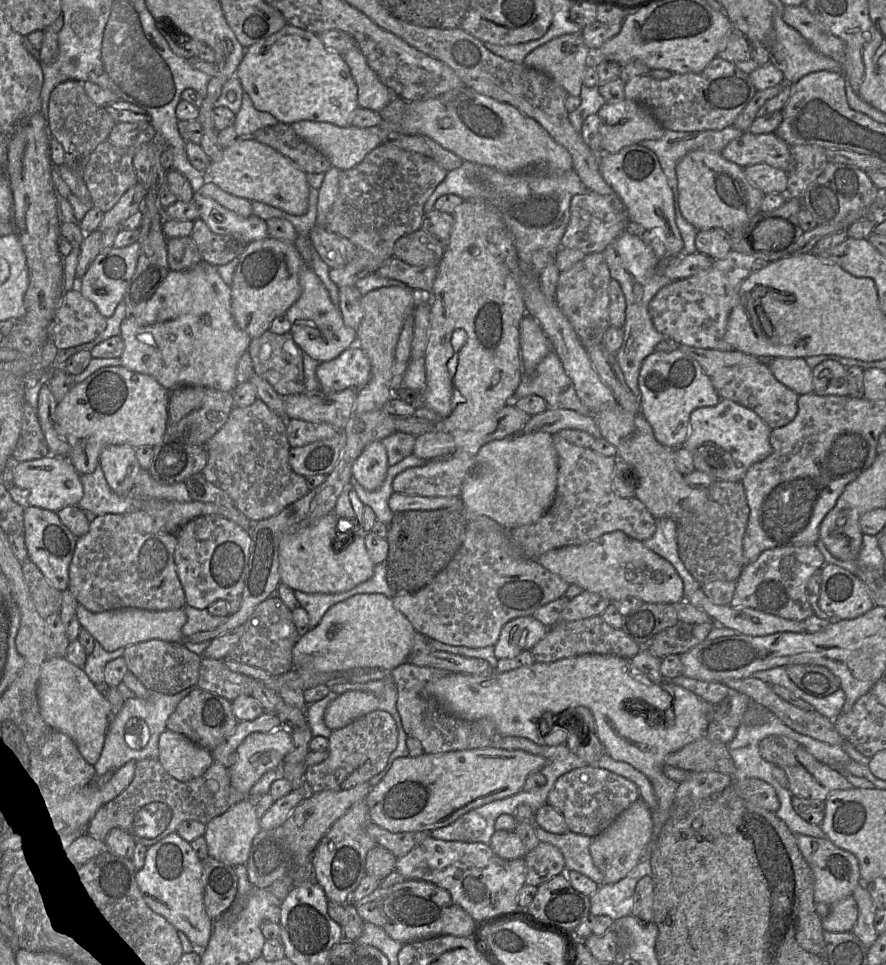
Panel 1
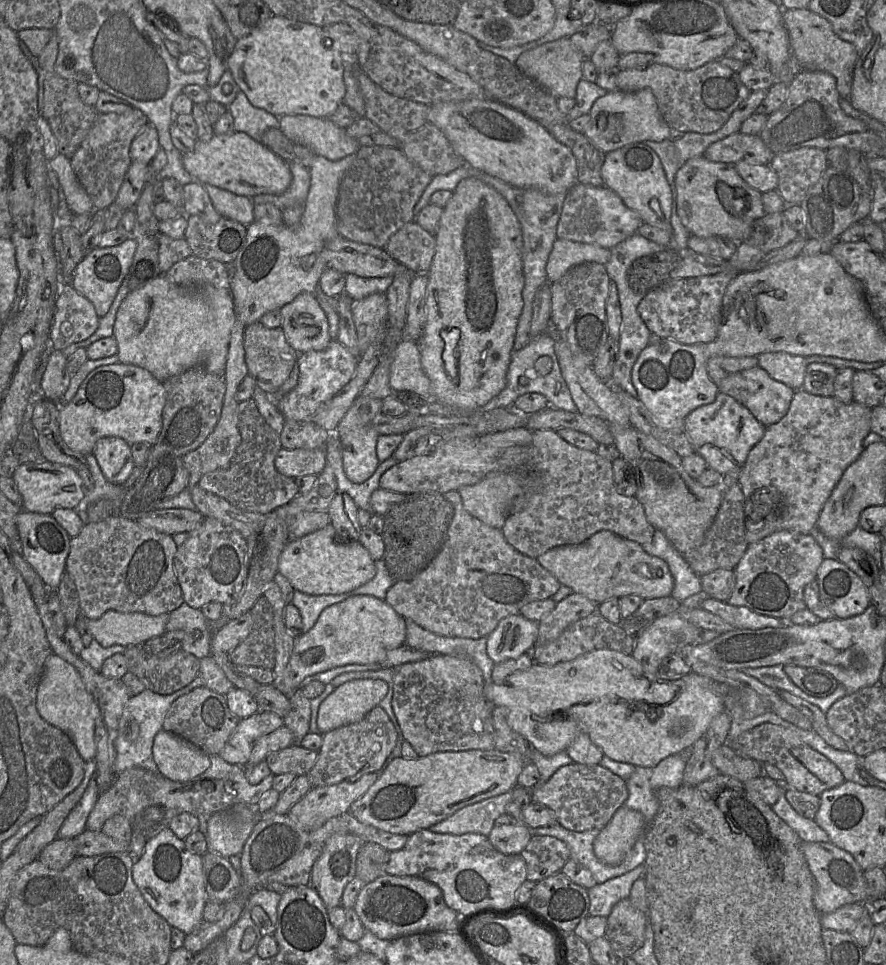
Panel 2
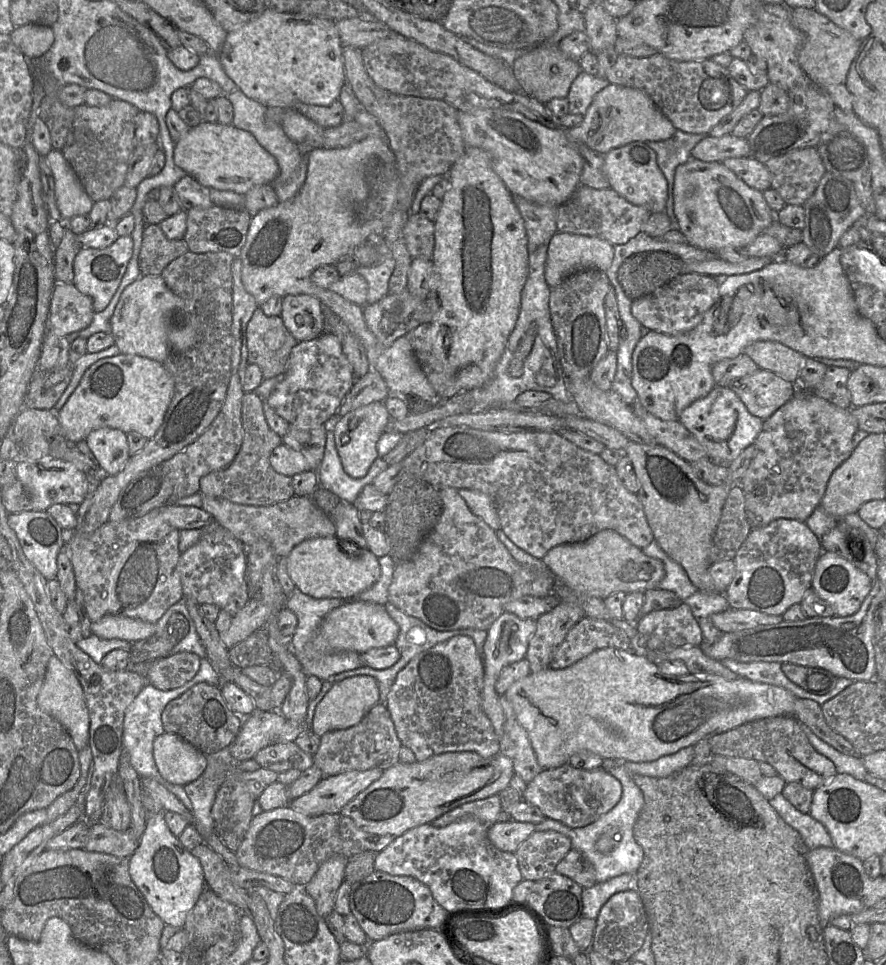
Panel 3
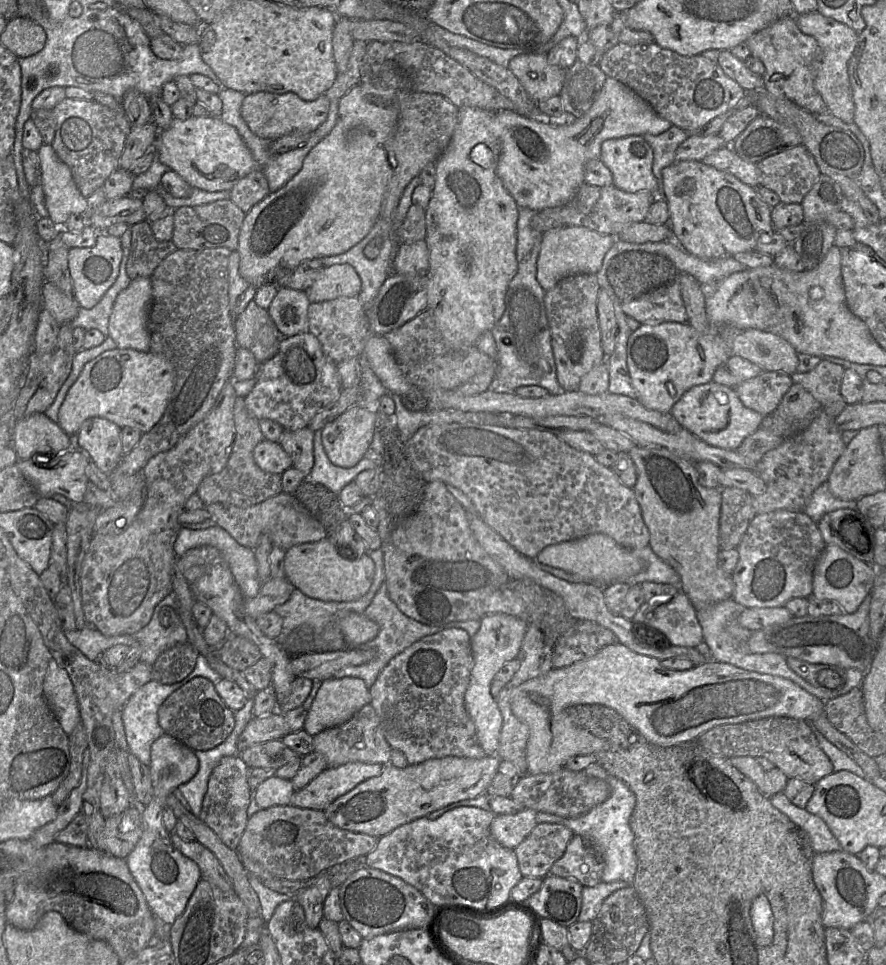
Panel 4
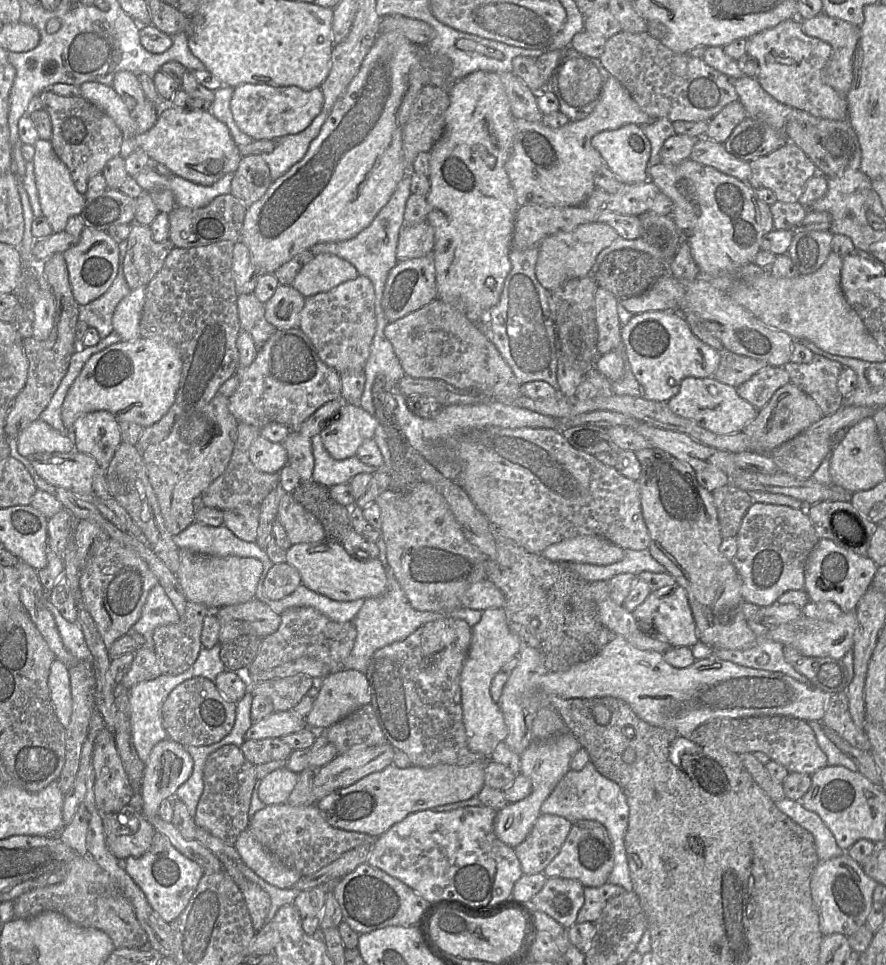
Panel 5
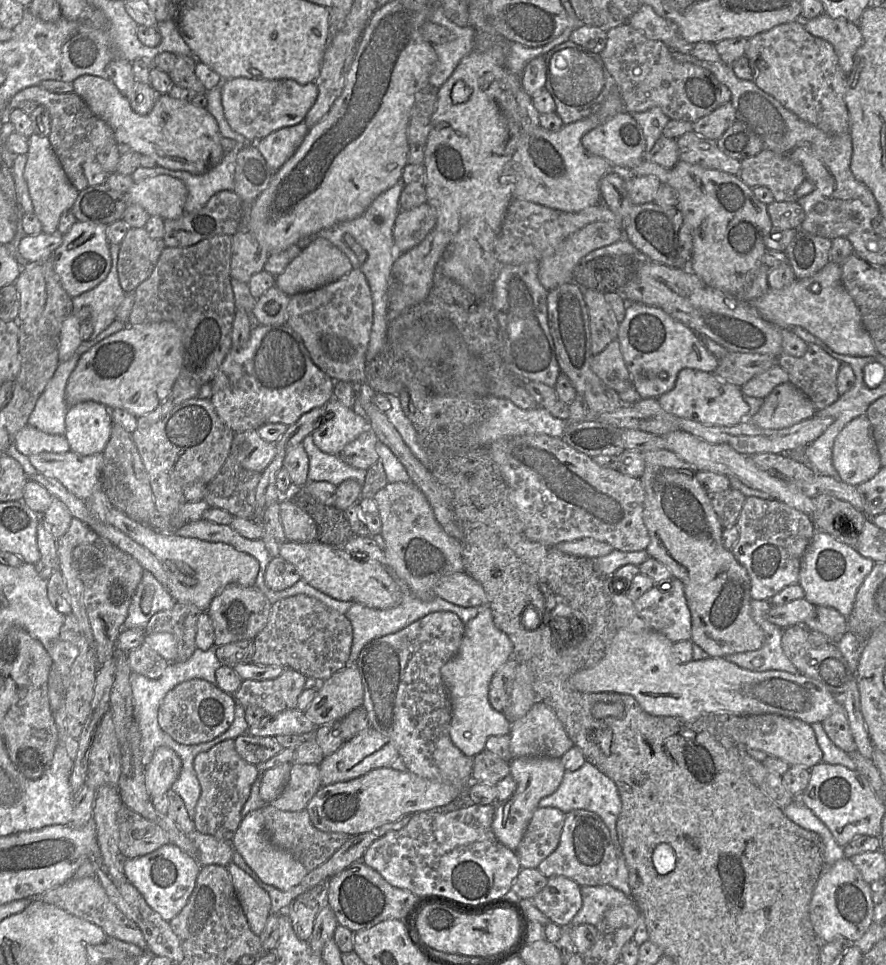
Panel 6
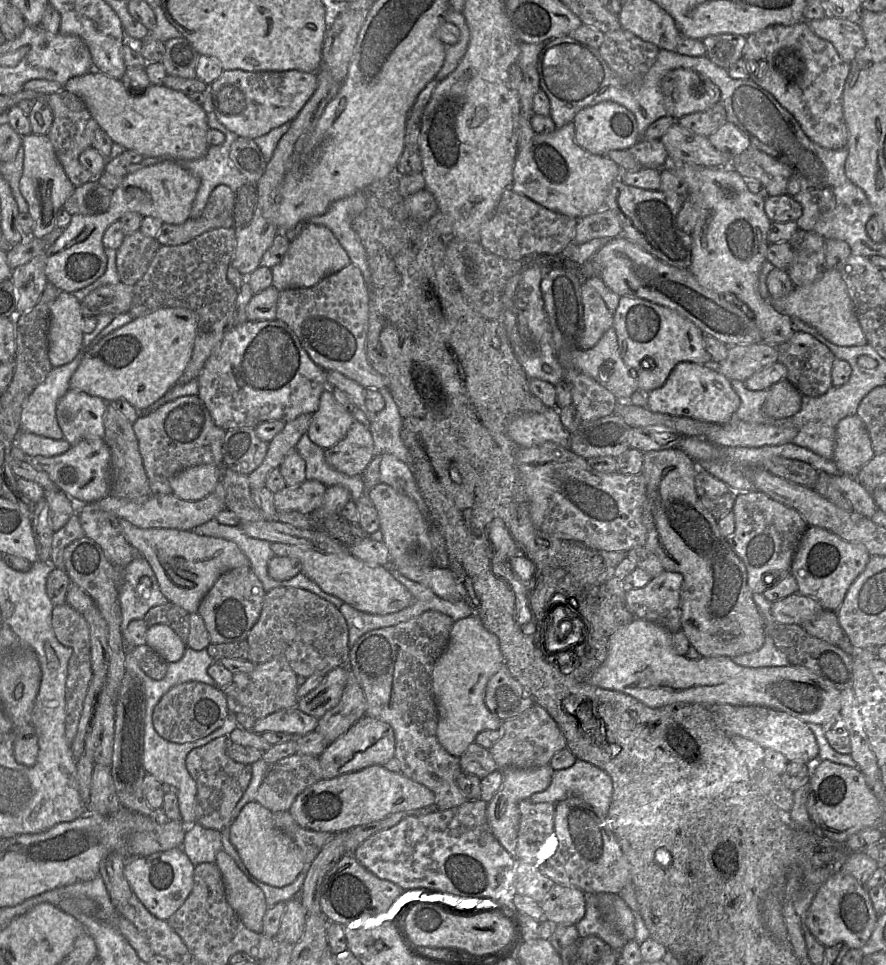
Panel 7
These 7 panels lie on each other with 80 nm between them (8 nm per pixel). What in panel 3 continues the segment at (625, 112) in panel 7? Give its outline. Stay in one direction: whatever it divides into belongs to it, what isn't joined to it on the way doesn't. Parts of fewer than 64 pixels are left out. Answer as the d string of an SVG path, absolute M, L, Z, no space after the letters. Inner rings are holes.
M631 142L606 153L604 172L610 187L631 204L646 207L650 213L665 211L667 181L657 165L655 152L645 142Z

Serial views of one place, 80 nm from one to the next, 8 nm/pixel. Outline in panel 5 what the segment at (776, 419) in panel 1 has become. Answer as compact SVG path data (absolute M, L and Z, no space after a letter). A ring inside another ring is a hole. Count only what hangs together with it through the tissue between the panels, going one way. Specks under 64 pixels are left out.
M767 366L736 388L738 395L758 410L764 407L773 394L790 382L784 367Z

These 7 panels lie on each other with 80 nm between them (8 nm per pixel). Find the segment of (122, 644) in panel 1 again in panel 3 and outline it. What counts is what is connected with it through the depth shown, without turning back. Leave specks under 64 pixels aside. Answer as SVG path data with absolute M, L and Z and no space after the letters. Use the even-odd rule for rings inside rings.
M106 615L99 621L91 622L91 633L102 639L121 639L130 643L149 638L155 634L155 624L145 622L136 618L129 618L123 616Z

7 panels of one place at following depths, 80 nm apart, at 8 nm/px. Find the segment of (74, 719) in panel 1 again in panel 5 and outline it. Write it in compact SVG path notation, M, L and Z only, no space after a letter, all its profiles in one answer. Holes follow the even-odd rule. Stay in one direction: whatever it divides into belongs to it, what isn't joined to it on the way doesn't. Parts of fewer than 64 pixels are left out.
M59 660L51 664L48 687L56 715L66 729L72 714L72 695L69 669Z

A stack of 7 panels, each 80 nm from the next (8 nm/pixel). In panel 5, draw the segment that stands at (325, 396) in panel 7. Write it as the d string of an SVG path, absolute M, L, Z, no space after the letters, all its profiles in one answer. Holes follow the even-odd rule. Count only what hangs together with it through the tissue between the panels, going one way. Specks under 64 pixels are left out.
M344 403L338 415L319 436L327 452L336 460L356 456L357 449L367 439L374 438L378 421L359 405Z

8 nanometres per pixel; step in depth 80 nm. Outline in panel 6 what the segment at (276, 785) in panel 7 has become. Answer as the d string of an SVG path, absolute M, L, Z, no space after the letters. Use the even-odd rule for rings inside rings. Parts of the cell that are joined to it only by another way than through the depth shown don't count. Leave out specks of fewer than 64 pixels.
M291 763L290 778L284 791L269 804L283 811L306 810L321 786L319 765Z

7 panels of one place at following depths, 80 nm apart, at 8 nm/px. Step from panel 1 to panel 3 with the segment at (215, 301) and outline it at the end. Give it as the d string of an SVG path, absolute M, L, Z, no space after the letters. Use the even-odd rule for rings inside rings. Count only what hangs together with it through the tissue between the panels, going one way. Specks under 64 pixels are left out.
M161 275L142 276L127 286L122 292L111 317L111 335L120 354L138 355L163 363L170 353L168 343L168 323L172 313L183 308L184 300L174 294L166 285Z

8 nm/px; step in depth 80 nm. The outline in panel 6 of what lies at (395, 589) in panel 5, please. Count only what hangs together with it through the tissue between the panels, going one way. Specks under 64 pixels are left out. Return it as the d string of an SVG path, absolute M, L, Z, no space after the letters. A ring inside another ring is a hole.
M387 567L387 570L399 585L402 591L402 600L397 606L388 609L371 608L361 603L354 603L350 607L350 609L346 613L346 616L350 620L353 627L353 642L349 656L349 665L356 664L361 650L370 641L388 634L398 632L399 630L407 627L411 623L425 617L430 613L440 611L453 612L464 624L466 624L470 620L475 618L480 612L480 607L461 607L449 601L446 601L439 596L435 596L430 601L422 601L412 593L408 585L397 576L395 571L391 567Z

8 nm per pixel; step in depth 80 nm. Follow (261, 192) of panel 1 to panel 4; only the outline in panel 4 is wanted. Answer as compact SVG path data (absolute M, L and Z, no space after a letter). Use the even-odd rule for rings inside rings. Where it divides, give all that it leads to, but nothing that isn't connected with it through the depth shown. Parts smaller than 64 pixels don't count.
M192 116L187 120L174 118L168 129L158 131L153 144L153 151L156 153L160 162L179 174L191 187L208 192L231 191L240 179L259 167L236 128L215 116Z

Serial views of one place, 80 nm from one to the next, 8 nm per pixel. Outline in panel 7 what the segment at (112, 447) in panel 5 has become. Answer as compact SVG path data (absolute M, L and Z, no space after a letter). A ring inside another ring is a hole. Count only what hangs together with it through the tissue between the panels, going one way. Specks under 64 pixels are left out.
M69 389L57 403L56 418L64 439L71 445L82 440L103 439L103 417L107 402Z

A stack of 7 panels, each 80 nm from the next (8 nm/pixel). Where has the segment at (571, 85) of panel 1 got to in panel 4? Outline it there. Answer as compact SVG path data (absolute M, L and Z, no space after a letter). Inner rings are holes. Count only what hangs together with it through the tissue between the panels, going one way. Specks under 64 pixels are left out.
M545 53L518 55L510 61L508 69L535 102L559 96L567 70L550 64Z

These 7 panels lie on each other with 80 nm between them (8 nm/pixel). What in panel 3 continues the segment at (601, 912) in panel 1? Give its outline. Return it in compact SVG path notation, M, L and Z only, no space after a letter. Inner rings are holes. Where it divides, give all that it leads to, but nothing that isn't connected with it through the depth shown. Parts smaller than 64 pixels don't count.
M622 874L592 887L583 888L582 918L596 919L603 905L617 892L634 889L634 874Z

